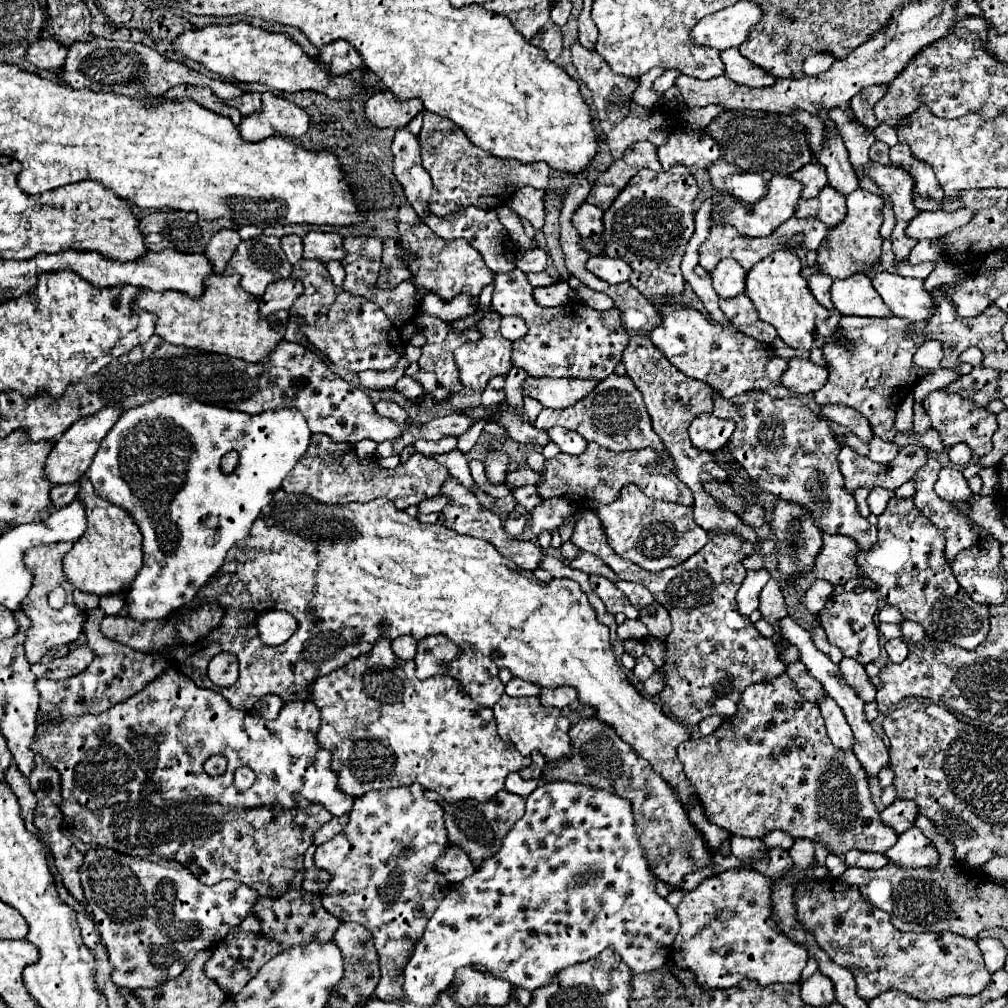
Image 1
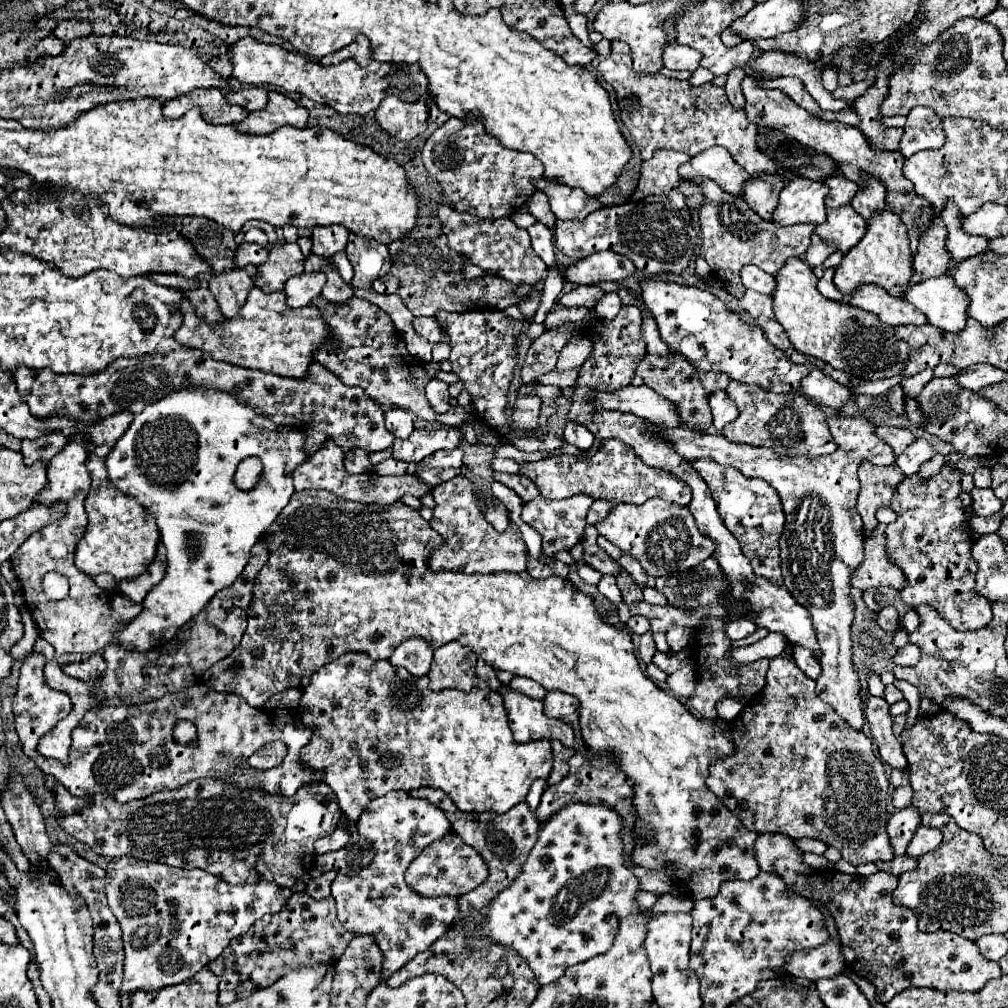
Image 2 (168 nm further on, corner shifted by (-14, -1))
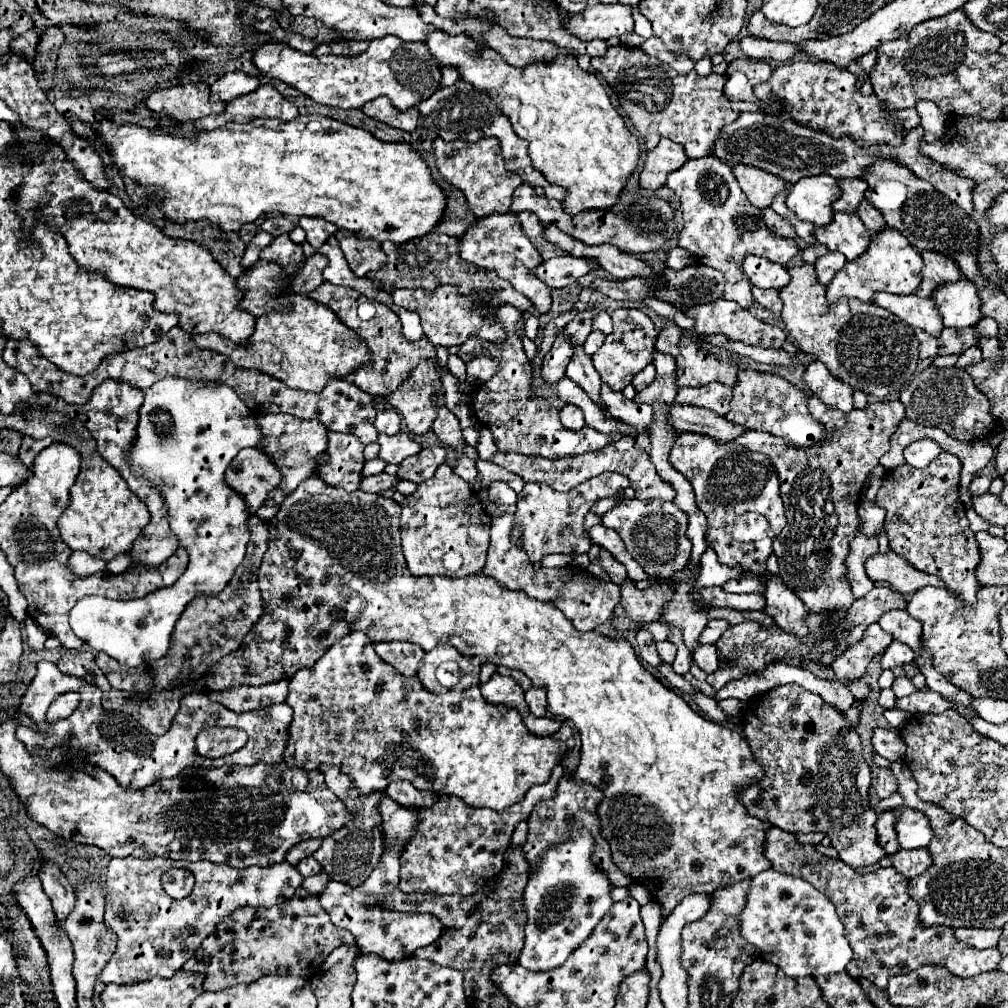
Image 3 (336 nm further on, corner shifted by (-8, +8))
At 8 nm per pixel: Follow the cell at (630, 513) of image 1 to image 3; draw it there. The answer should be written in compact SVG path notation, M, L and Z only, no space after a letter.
M624 498L614 504L602 518L606 528L612 528L620 534L626 544L626 550L636 558L636 562L644 568L652 578L670 578L676 570L682 570L690 562L690 548L686 528L688 516L676 508L674 502L666 500L640 500L640 498Z

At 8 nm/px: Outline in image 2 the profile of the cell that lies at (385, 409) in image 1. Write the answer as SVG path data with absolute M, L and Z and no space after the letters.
M390 409L386 411L386 429L392 431L396 437L406 439L414 431L412 415L404 409Z

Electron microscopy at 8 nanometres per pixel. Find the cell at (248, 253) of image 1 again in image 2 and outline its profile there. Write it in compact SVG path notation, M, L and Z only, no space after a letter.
M298 243L274 245L270 249L266 263L258 267L258 273L260 275L258 275L256 287L260 287L264 293L284 289L284 283L290 277L304 273L304 255Z

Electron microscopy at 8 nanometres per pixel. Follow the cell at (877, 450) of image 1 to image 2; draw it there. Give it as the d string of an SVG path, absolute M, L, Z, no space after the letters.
M916 439L898 459L896 465L904 471L904 475L912 475L918 473L922 463L926 463L928 459L934 457L934 447L926 441L926 439Z

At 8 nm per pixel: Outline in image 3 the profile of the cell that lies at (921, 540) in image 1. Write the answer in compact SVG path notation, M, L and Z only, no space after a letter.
M940 452L926 468L912 468L902 464L890 472L876 504L886 508L886 532L890 538L890 548L908 560L916 570L938 576L946 590L960 598L964 606L976 602L978 582L974 570L980 562L980 552L976 546L974 532L968 528L966 506L958 498L962 464L958 456L950 452Z

